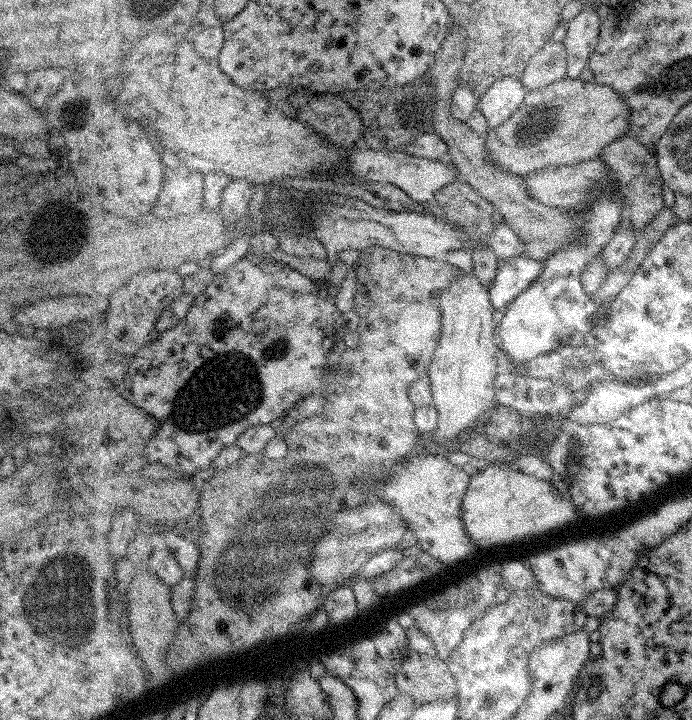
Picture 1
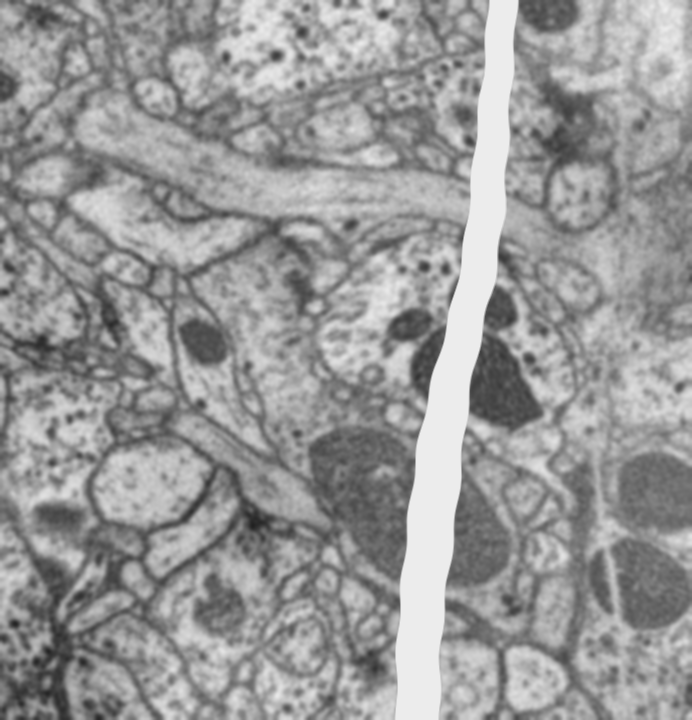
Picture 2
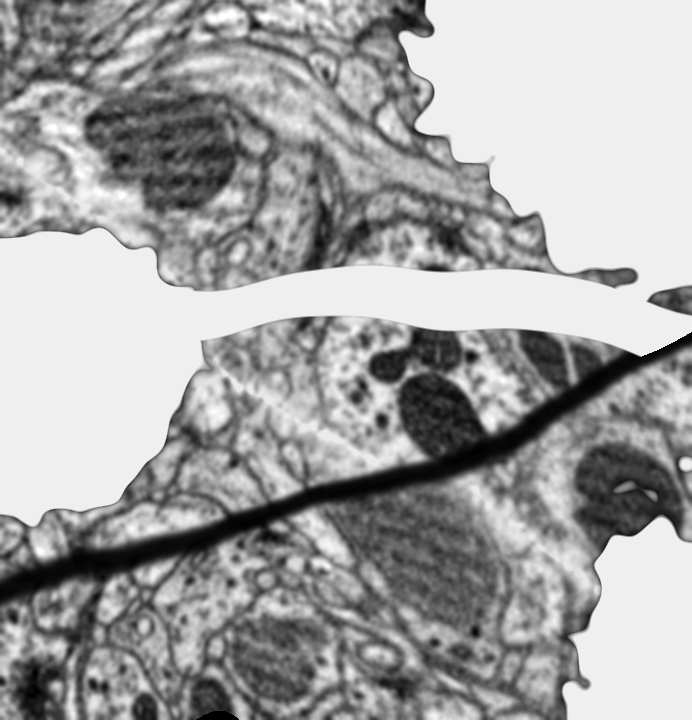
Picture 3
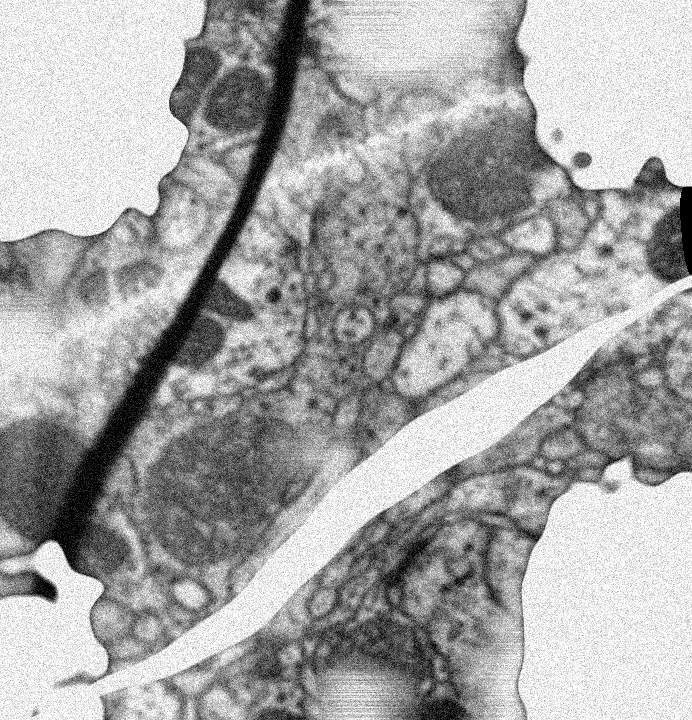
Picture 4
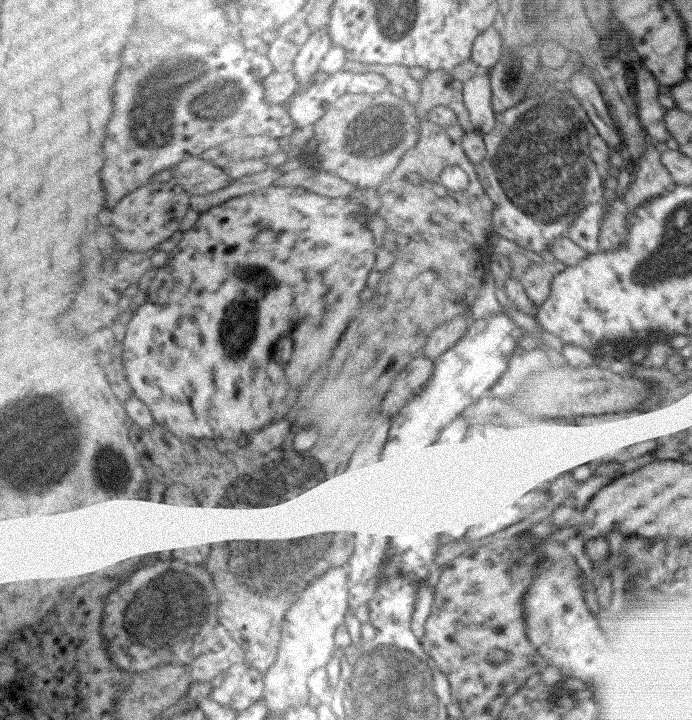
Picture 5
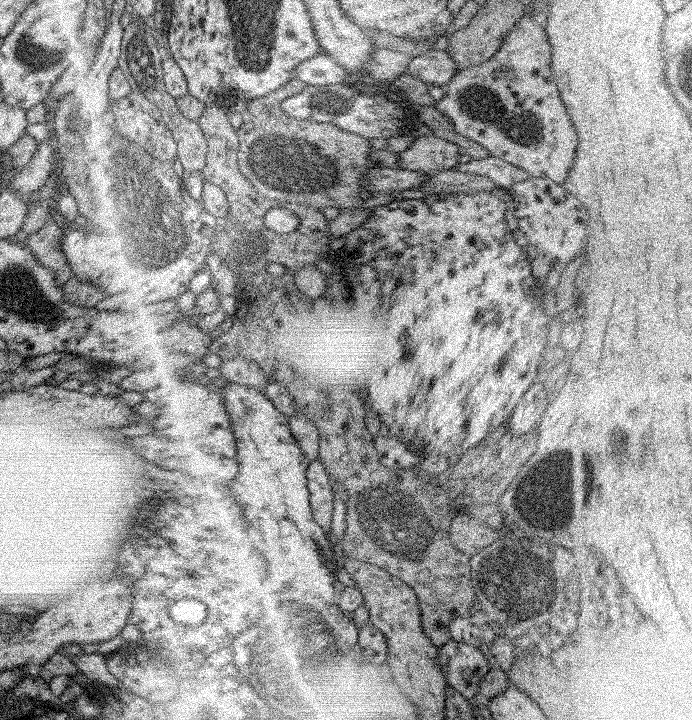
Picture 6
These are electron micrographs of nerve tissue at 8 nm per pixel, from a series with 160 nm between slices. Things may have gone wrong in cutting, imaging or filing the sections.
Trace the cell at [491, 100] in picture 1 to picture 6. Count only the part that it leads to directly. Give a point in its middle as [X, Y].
[174, 81]

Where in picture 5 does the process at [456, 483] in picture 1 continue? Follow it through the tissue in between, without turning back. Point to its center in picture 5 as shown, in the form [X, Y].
[558, 624]

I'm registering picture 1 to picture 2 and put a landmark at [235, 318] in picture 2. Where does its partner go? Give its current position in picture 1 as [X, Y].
[422, 323]

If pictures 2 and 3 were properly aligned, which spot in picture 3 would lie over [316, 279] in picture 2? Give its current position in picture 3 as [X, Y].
[329, 259]

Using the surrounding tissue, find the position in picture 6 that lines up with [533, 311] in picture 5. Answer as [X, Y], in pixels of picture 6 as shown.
[180, 350]

